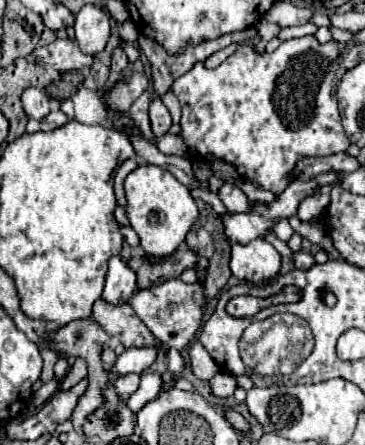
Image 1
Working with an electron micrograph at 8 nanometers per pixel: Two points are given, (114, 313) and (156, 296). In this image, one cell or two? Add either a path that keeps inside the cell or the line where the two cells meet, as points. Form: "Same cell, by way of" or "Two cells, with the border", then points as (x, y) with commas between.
Two cells, with the border (129, 302), (136, 316), (144, 322), (145, 327), (148, 327), (154, 338), (169, 347)

